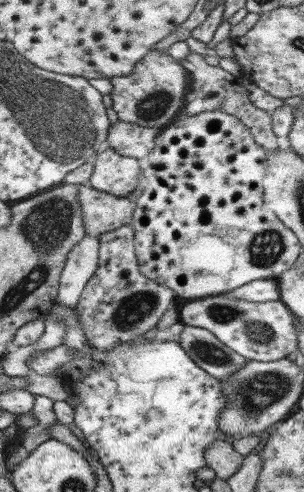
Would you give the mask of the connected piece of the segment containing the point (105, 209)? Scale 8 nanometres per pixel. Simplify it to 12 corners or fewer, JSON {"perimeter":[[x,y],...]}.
{"perimeter":[[85,184],[77,201],[85,234],[128,225],[135,205]]}

